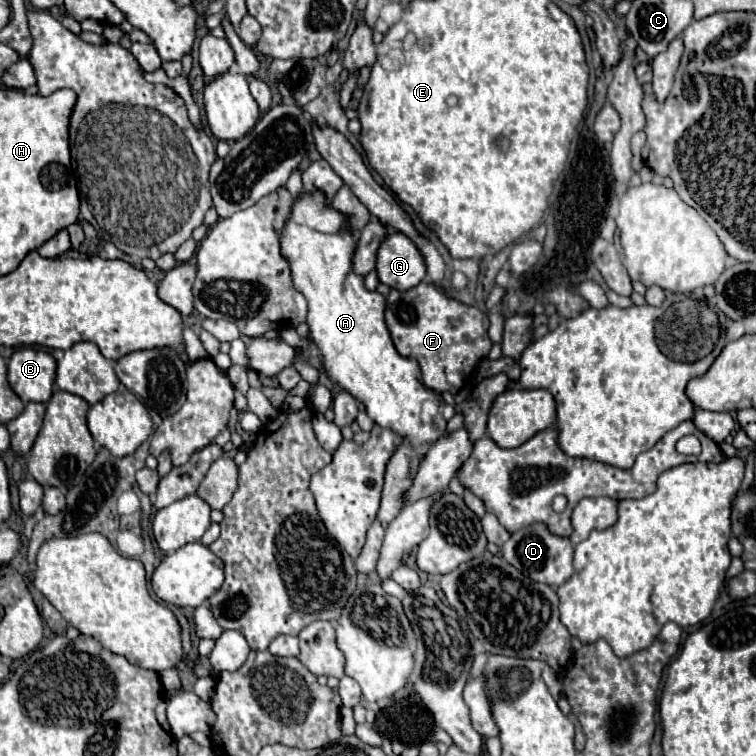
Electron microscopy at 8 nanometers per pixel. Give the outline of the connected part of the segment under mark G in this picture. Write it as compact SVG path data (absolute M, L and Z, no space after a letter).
M392 233L378 247L376 273L378 281L392 289L412 289L426 277L426 265L404 233Z

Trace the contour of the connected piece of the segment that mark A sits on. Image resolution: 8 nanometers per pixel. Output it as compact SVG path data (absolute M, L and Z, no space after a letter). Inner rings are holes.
M322 193L302 195L294 201L294 209L290 219L286 221L284 233L282 233L282 255L288 259L292 269L292 281L294 287L306 297L308 301L308 319L310 325L310 337L316 343L316 347L322 353L322 365L328 375L328 379L336 385L340 385L346 393L350 393L356 401L360 401L366 407L368 417L372 417L374 423L378 423L384 429L390 429L398 433L404 441L418 447L424 443L434 443L442 433L446 431L446 423L454 417L454 407L444 403L440 393L434 393L432 389L426 389L422 383L420 367L414 359L402 357L388 337L388 329L384 323L384 303L386 299L376 293L368 291L364 287L364 279L352 271L352 253L354 253L354 237L344 225L344 217L334 211L330 205L324 205ZM424 401L434 401L438 405L438 413L432 421L422 421L422 405Z

